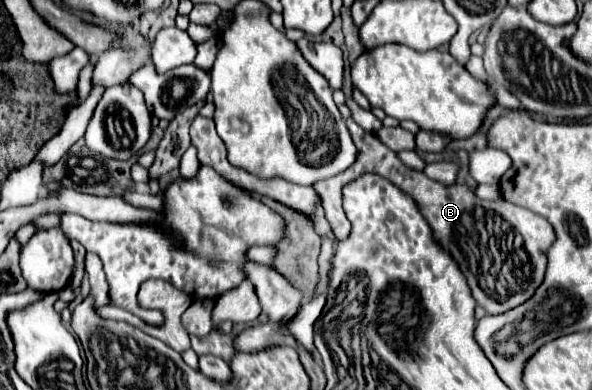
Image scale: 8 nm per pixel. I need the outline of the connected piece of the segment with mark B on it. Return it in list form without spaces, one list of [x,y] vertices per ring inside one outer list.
[[[347,119],[347,129],[357,147],[357,163],[353,163],[349,171],[343,171],[333,179],[323,179],[321,183],[313,185],[321,197],[325,217],[337,239],[345,239],[351,231],[351,223],[341,207],[341,187],[361,173],[377,173],[401,187],[405,193],[413,195],[413,199],[417,199],[421,213],[433,227],[435,239],[453,255],[453,259],[467,277],[475,301],[485,307],[489,315],[505,313],[521,305],[535,293],[545,275],[547,249],[555,241],[555,231],[547,219],[505,199],[479,199],[475,191],[467,185],[445,185],[433,181],[421,171],[403,165],[395,151],[385,147],[373,133],[361,129],[353,119]]]

